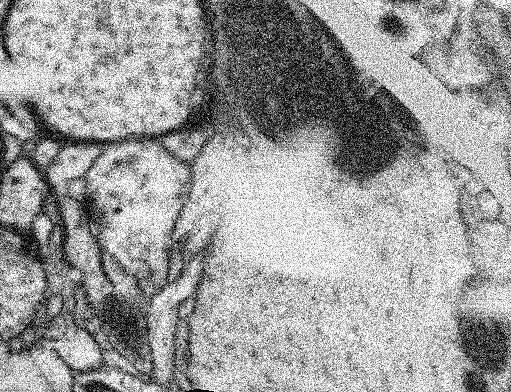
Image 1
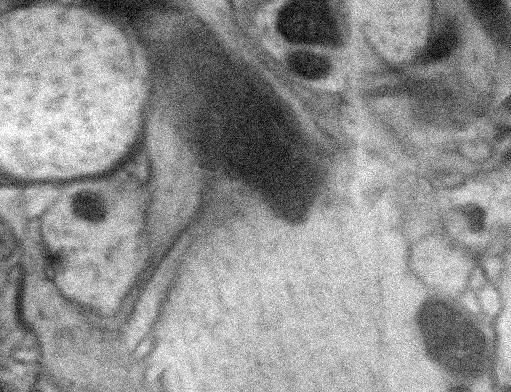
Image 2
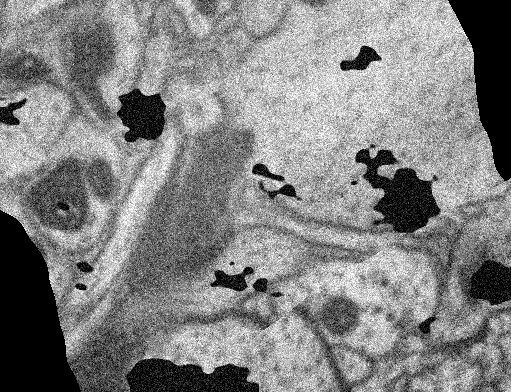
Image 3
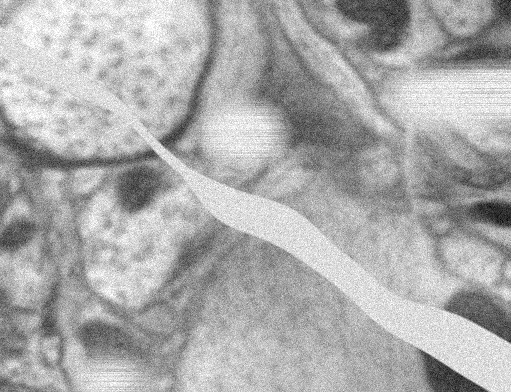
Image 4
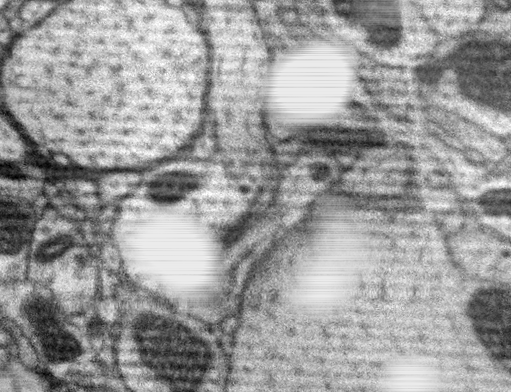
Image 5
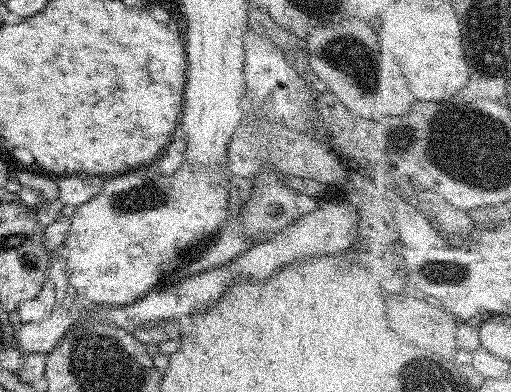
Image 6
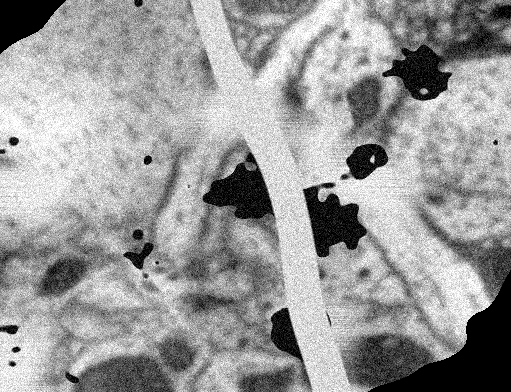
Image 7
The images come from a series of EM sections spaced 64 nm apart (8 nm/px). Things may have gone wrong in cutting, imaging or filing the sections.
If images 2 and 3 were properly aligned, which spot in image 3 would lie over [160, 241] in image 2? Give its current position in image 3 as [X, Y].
[321, 258]

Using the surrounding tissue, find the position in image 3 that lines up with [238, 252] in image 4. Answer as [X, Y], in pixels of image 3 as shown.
[309, 208]

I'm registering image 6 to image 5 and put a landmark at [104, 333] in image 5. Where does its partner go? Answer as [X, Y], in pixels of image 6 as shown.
[36, 334]

